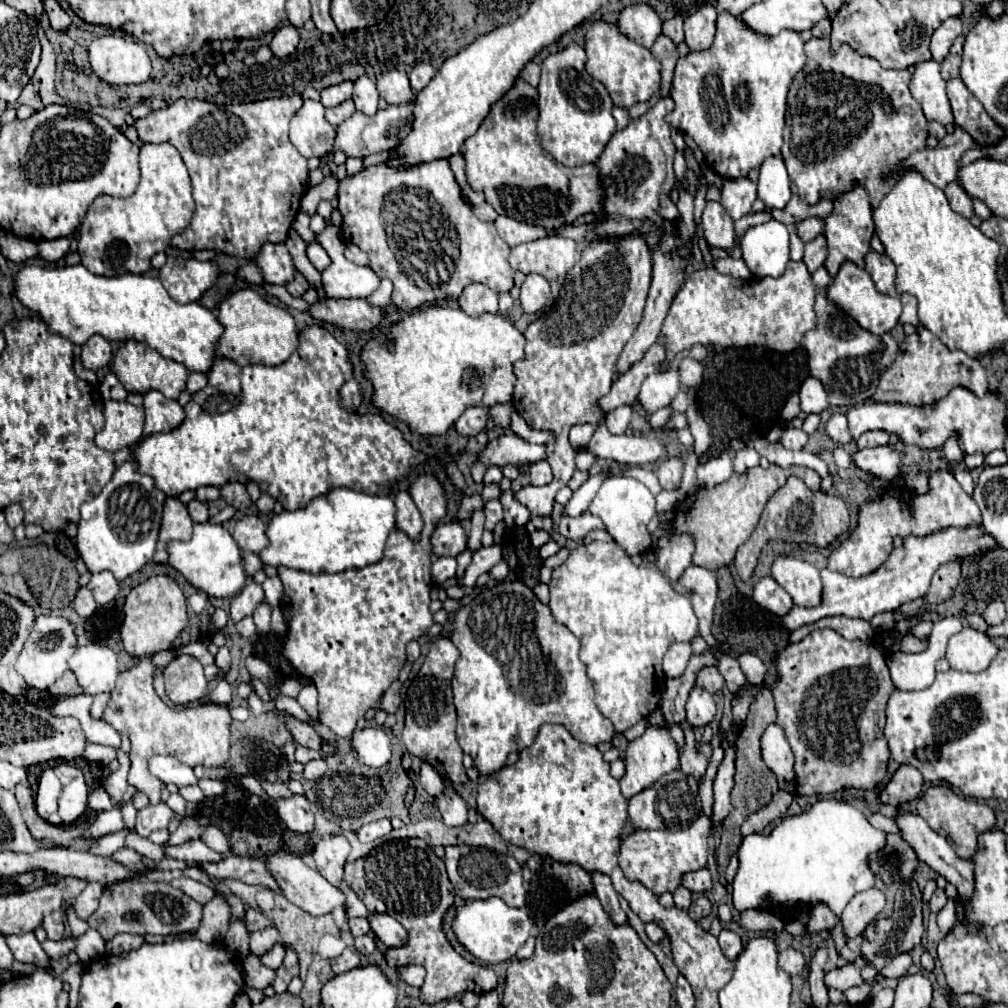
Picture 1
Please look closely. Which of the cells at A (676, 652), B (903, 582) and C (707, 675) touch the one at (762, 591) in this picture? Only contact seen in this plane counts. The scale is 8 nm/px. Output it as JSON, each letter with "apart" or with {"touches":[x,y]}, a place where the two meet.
{"A":"apart","B":{"touches":[786,612]},"C":"apart"}

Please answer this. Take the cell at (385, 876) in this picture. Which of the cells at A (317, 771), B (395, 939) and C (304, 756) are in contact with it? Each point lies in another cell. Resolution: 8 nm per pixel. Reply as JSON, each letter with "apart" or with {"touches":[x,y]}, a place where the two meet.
{"A":"apart","B":{"touches":[397,922]},"C":"apart"}

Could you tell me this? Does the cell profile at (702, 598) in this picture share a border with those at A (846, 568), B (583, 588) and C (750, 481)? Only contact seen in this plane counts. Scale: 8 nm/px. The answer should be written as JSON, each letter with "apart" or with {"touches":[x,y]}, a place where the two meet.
{"A":"apart","B":{"touches":[691,605]},"C":{"touches":[704,567]}}

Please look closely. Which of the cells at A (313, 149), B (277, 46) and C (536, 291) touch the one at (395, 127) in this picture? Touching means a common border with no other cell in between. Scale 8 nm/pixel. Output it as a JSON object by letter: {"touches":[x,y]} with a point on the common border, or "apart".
{"A":{"touches":[335,138]},"B":"apart","C":"apart"}

